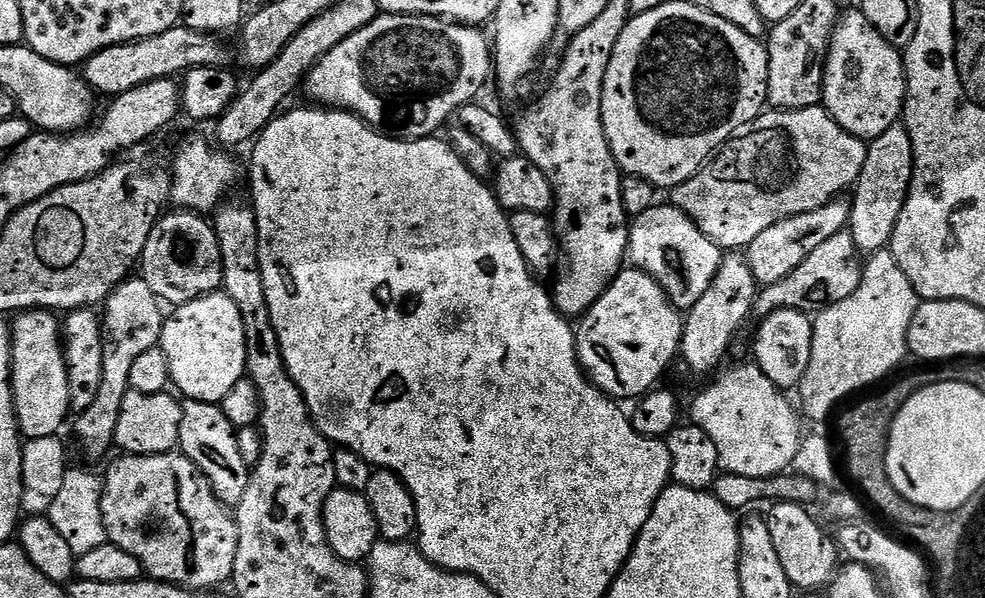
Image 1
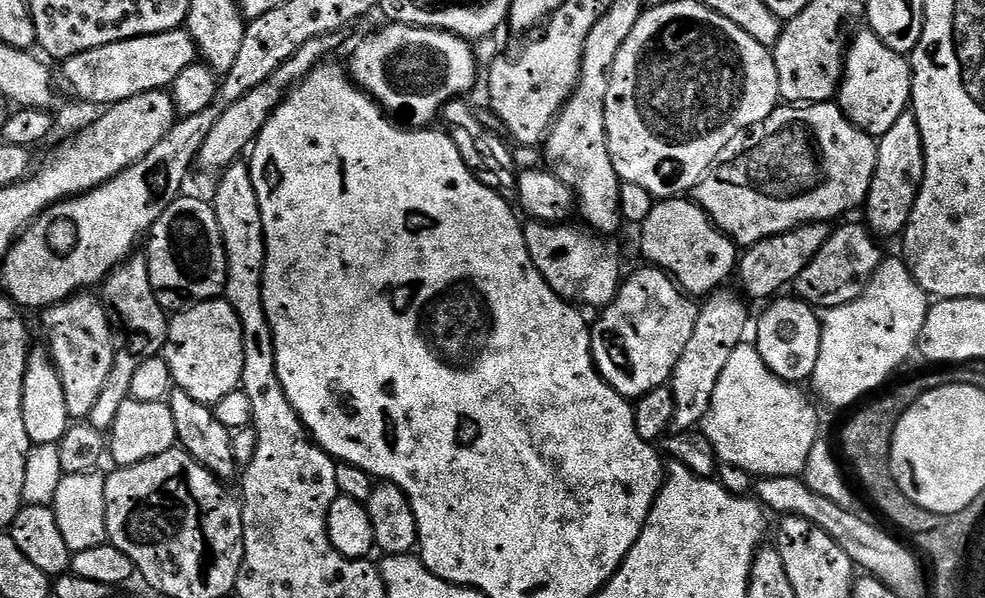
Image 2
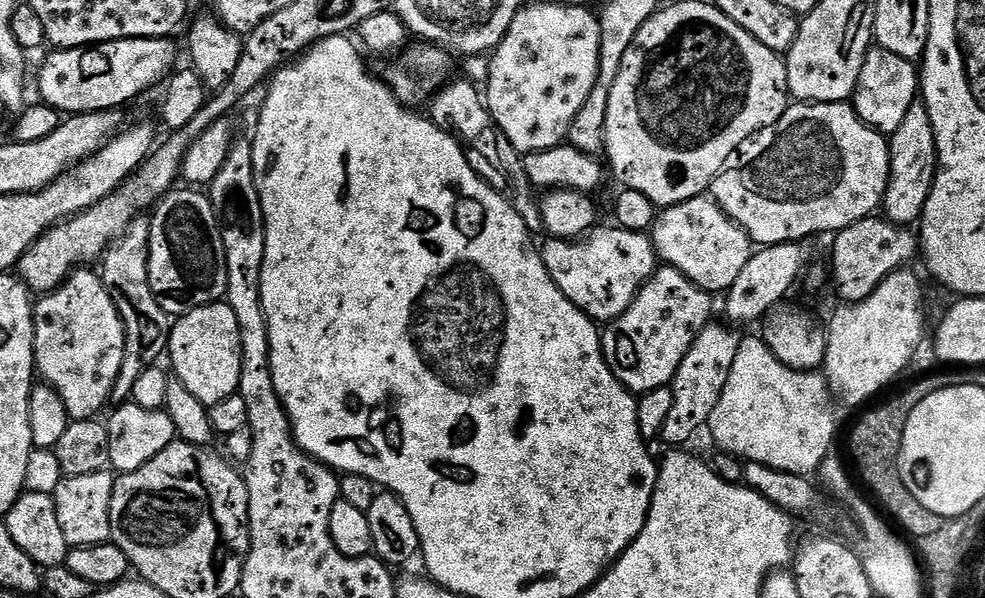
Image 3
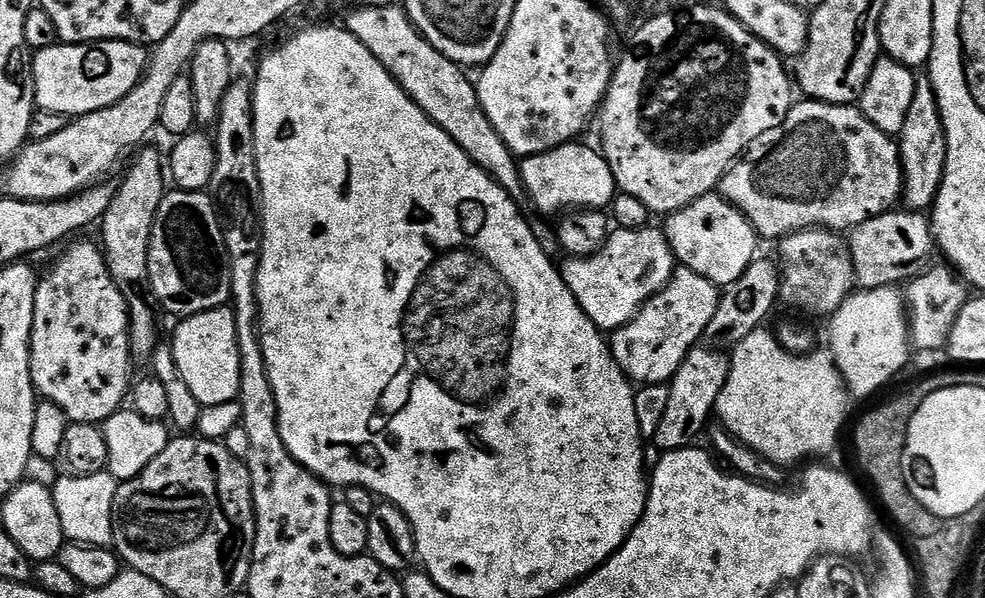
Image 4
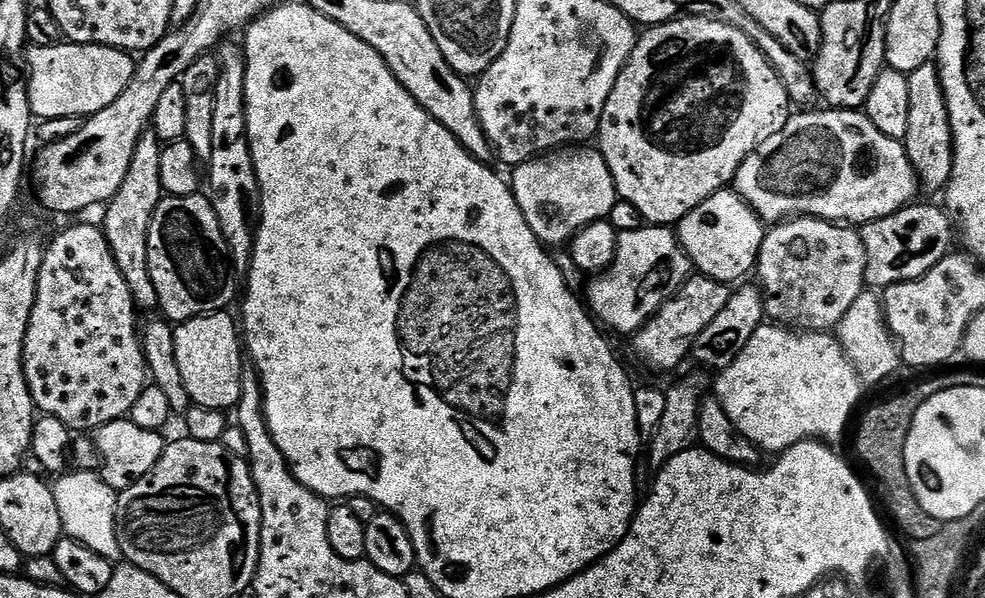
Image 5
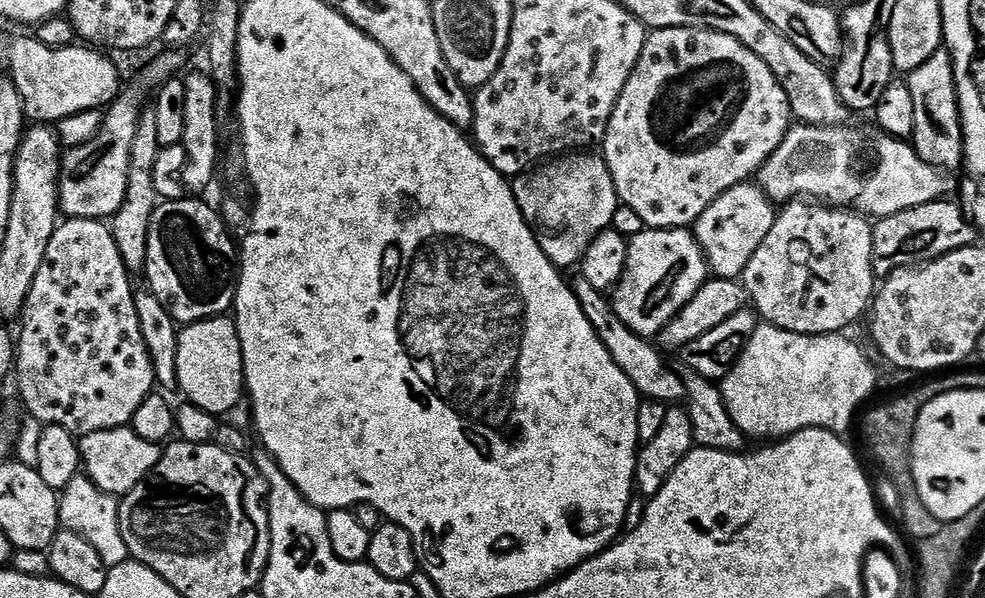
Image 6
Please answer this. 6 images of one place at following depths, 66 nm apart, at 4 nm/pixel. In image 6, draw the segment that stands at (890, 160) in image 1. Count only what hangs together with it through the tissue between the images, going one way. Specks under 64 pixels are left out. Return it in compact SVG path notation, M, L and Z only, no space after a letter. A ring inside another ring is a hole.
M946 50L930 54L930 58L926 58L918 70L907 73L906 83L914 98L914 134L910 143L916 149L918 158L941 170L959 169L964 162L964 135L952 55Z

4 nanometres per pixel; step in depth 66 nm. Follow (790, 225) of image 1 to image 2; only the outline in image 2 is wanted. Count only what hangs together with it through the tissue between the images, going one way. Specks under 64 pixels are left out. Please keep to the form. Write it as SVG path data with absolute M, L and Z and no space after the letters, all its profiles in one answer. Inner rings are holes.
M817 222L814 224L801 224L800 227L783 232L777 236L771 236L769 240L759 240L751 245L748 252L739 257L738 277L740 276L739 287L743 295L749 301L764 300L768 302L777 294L783 293L784 287L791 285L806 270L806 266L822 250L822 246L828 241L830 228L827 223Z

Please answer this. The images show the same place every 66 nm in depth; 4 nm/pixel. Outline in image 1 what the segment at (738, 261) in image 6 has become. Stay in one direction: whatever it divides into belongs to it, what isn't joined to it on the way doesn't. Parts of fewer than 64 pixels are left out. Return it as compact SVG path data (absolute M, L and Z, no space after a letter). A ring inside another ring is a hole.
M660 202L631 221L626 256L631 267L650 274L650 278L662 286L675 308L687 310L698 302L698 298L702 298L702 294L706 294L710 282L714 282L722 250L713 240L706 238L706 234L702 234L702 230L681 208L671 202Z

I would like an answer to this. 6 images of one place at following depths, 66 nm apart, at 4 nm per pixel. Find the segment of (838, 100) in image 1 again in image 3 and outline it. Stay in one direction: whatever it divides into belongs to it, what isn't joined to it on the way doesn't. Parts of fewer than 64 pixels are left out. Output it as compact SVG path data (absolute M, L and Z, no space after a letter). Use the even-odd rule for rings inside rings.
M873 46L868 49L866 60L862 62L861 73L858 74L854 107L860 121L875 128L877 132L891 134L902 126L902 118L906 118L906 110L918 100L918 68L913 61L898 58L898 54L890 54L886 49Z

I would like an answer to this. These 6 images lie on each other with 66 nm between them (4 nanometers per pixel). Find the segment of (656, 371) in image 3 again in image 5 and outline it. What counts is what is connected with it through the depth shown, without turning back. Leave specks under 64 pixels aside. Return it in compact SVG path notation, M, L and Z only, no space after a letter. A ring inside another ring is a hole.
M693 274L688 281L680 287L680 293L673 296L656 311L656 315L646 321L634 334L636 340L636 352L652 368L660 372L668 372L676 368L685 359L689 359L692 343L726 310L728 297L730 295L729 285L711 280L709 276Z

